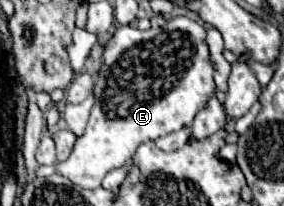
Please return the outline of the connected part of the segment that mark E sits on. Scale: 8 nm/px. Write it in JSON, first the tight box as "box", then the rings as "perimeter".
{"box":[56,17,216,189],"perimeter":[[[188,17],[168,19],[164,27],[154,27],[148,31],[140,31],[136,25],[120,25],[104,43],[102,67],[94,85],[94,107],[86,131],[76,139],[72,155],[66,161],[56,163],[58,173],[82,189],[96,189],[108,171],[132,161],[140,143],[154,141],[182,127],[190,127],[194,115],[216,95],[216,85],[212,79],[214,67],[204,39],[206,29]]]}

